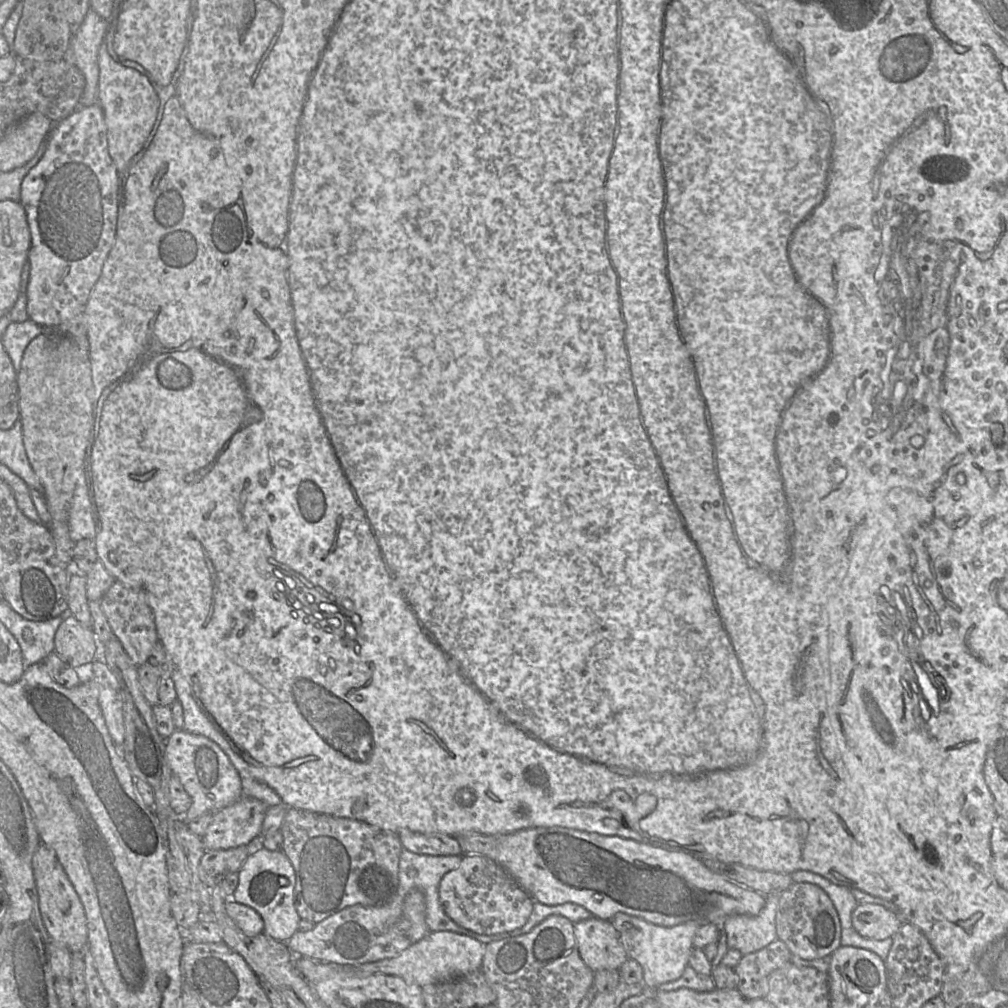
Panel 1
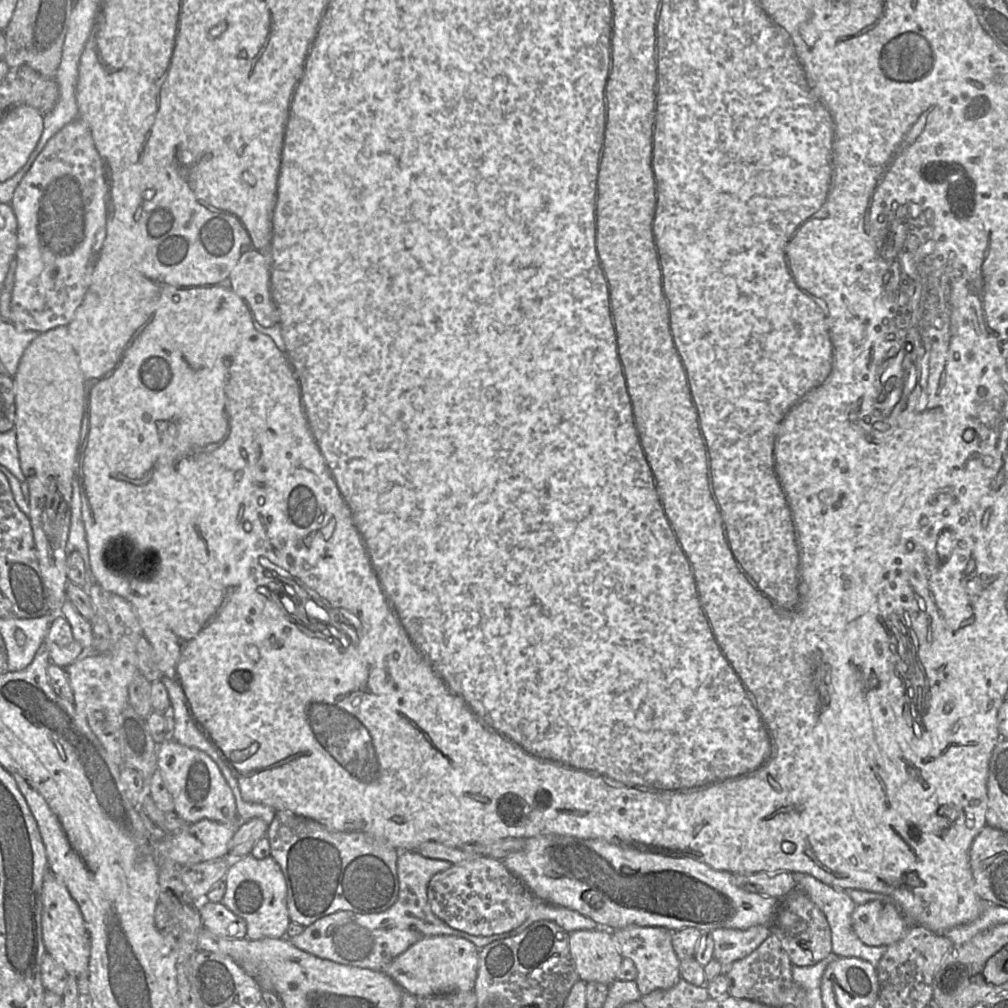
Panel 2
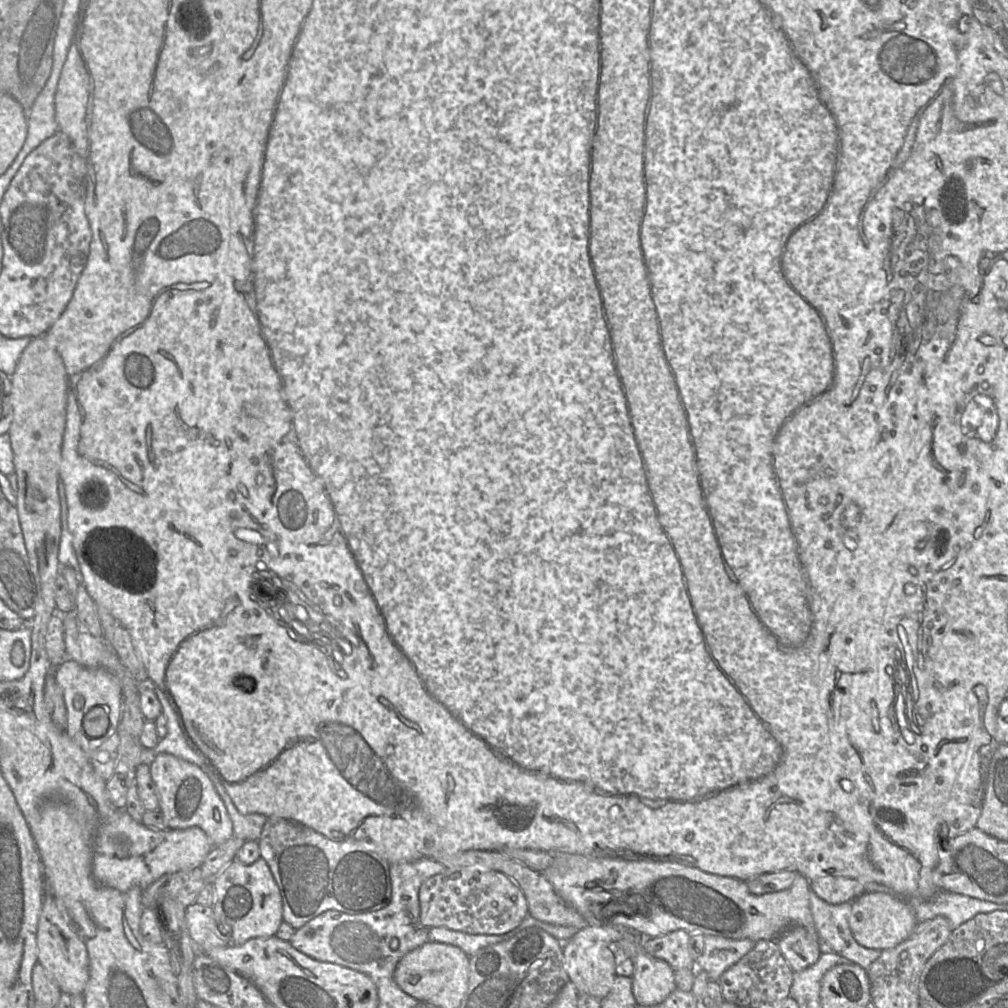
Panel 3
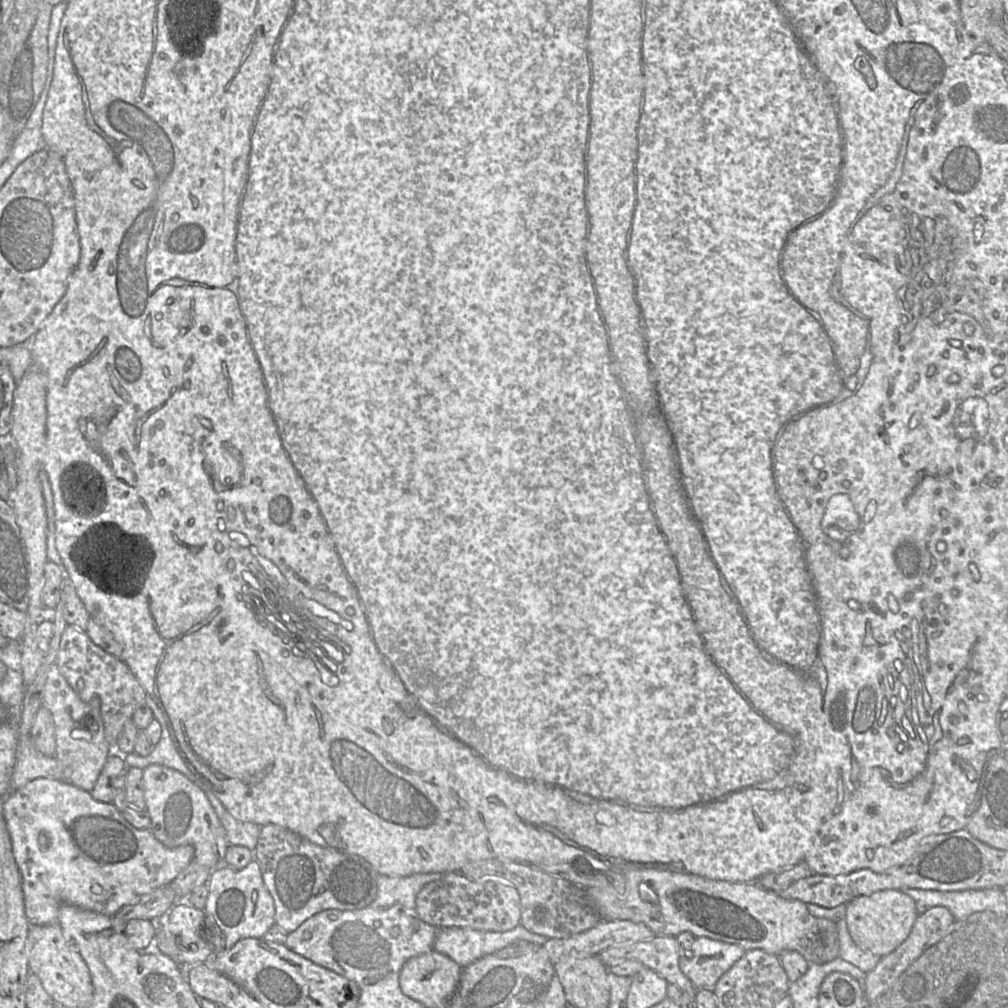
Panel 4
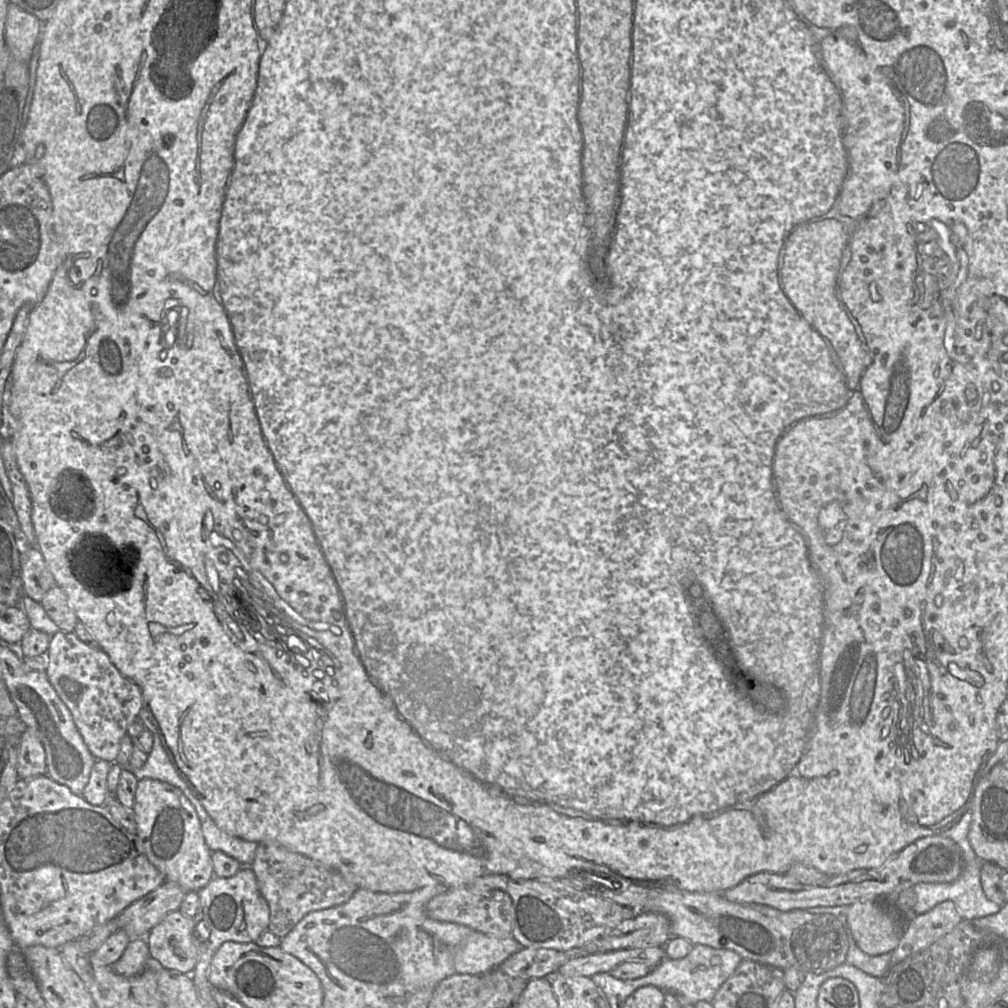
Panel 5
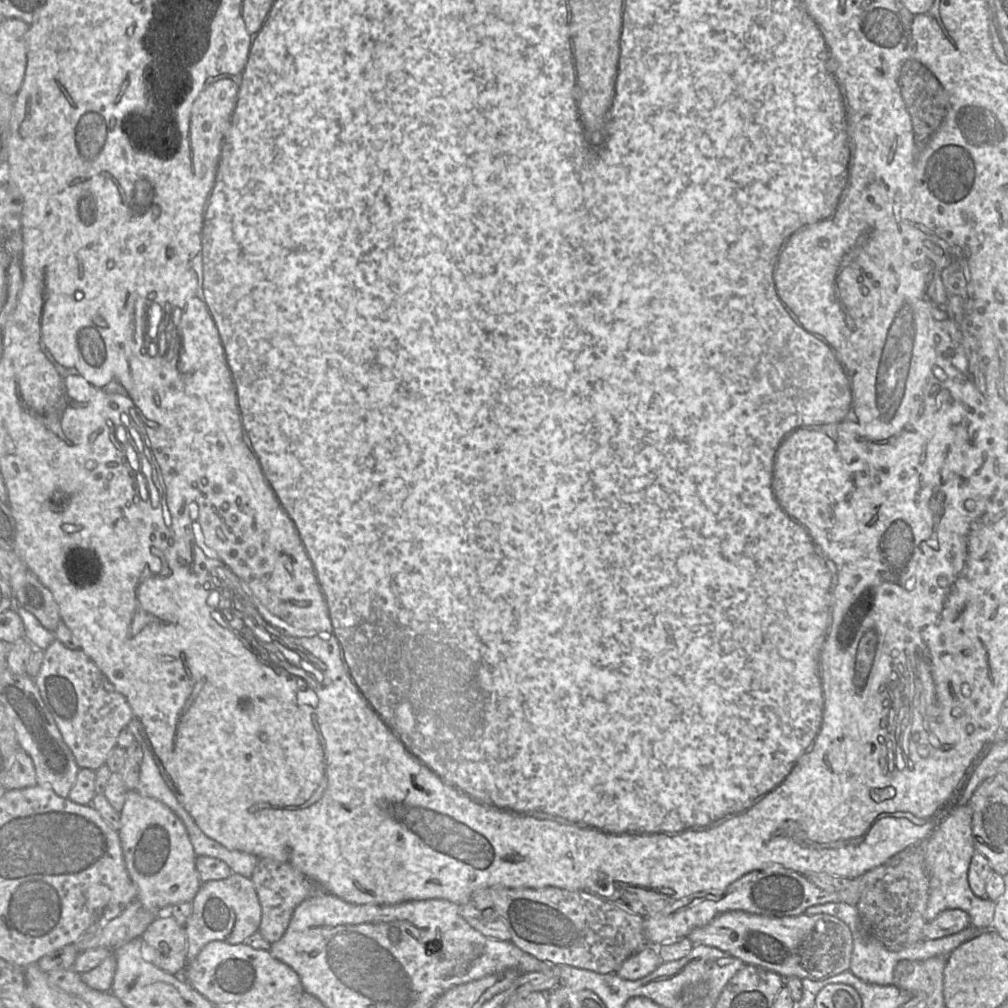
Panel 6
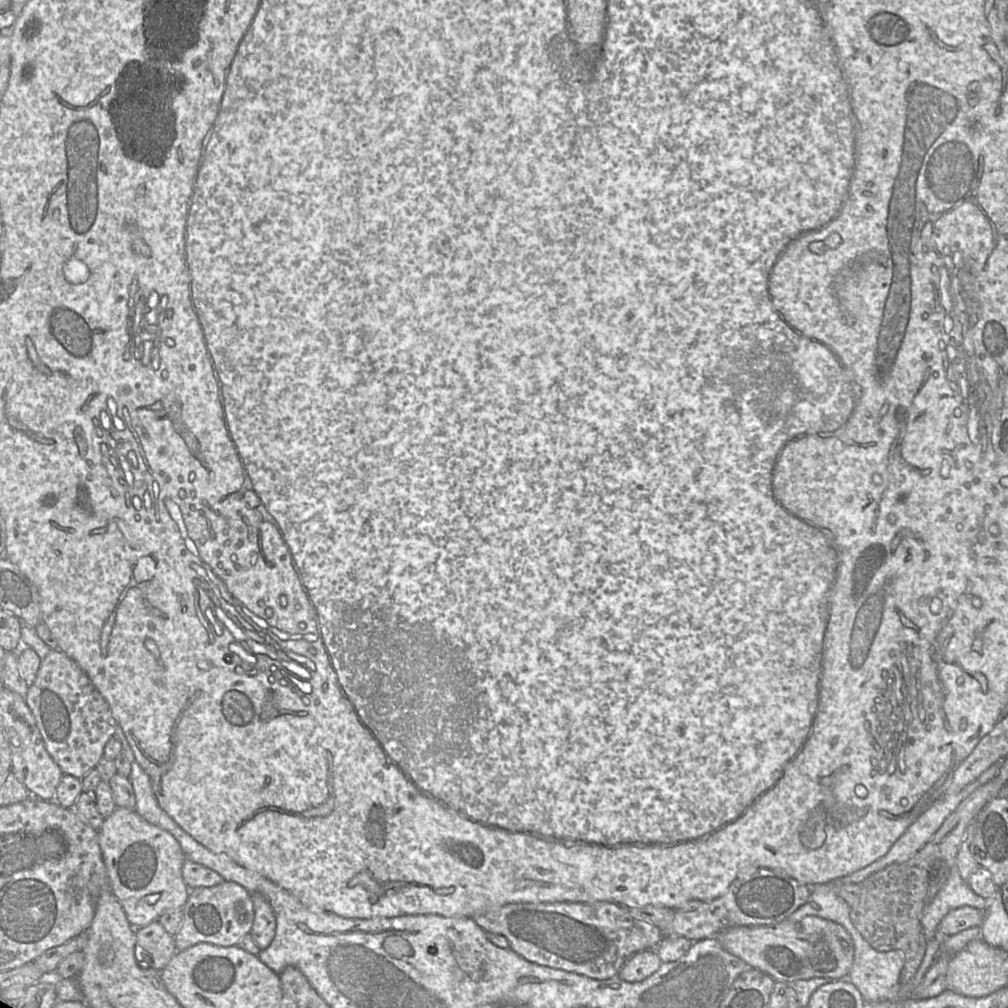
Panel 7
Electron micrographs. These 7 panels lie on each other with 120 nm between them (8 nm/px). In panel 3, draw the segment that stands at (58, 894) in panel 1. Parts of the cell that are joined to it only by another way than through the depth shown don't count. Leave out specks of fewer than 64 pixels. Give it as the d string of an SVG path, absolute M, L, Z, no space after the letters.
M46 893L39 915L37 928L38 963L56 982L62 993L81 995L89 979L89 958L85 943L69 927L63 910L54 897Z

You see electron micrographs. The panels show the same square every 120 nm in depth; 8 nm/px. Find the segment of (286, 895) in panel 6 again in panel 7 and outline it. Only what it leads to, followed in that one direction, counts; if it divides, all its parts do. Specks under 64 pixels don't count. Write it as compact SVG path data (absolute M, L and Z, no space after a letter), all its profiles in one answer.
M259 893L251 896L254 905L254 920L249 934L258 948L264 950L275 936L276 918L266 897Z

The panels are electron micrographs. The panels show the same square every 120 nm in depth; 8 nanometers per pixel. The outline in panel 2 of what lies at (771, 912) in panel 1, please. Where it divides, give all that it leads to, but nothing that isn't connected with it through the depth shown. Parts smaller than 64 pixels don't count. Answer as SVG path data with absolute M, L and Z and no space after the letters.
M756 925L746 930L720 928L710 932L714 942L713 959L717 960L723 969L732 965L735 961L740 960L754 950L756 950L770 935L769 925Z

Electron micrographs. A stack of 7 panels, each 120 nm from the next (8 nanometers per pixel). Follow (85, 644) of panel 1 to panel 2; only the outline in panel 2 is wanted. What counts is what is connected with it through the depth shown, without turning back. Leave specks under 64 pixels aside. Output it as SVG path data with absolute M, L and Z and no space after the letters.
M57 617L52 622L45 640L50 662L62 668L74 663L84 651L73 637L71 626L65 617Z

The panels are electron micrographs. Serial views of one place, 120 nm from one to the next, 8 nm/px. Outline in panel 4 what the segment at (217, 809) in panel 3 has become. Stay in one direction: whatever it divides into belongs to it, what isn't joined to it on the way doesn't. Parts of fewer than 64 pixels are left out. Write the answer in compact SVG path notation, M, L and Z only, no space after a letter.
M151 764L143 770L145 810L151 819L150 830L163 845L194 847L193 861L211 870L224 862L229 843L226 833L205 791L182 773Z

